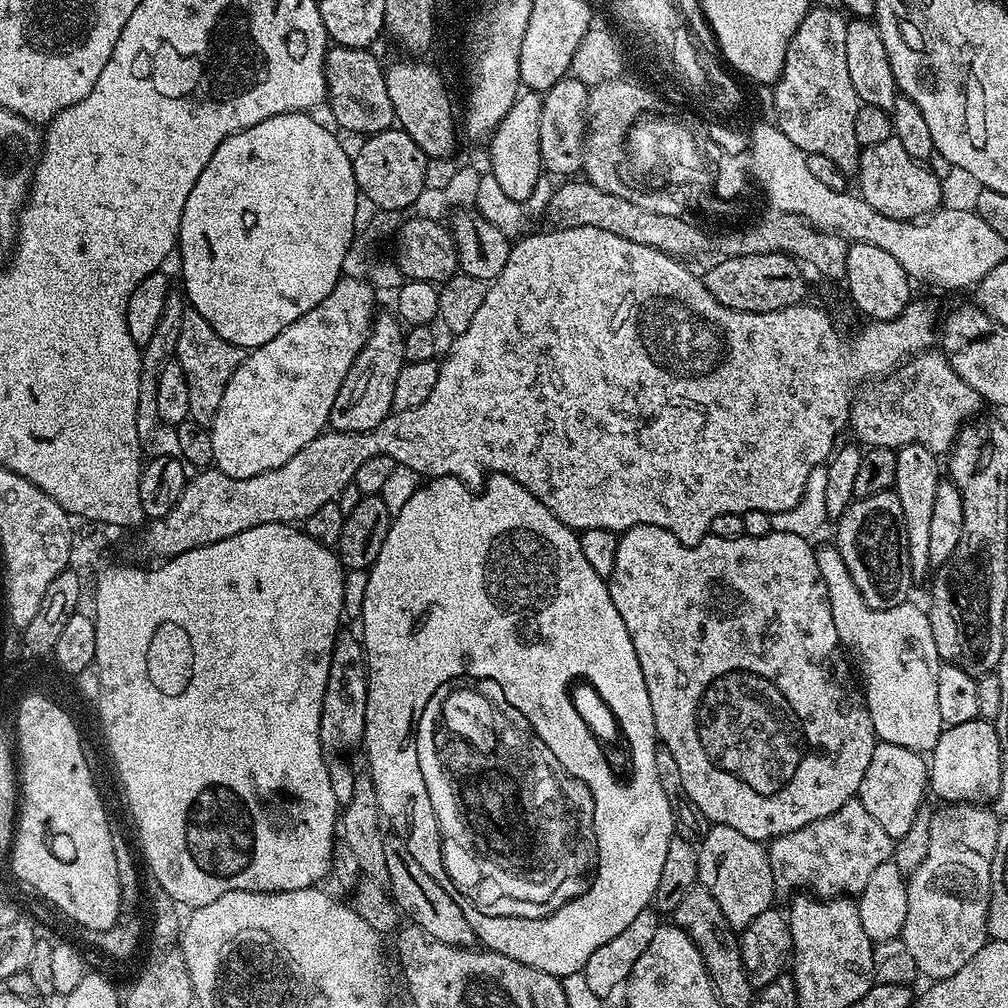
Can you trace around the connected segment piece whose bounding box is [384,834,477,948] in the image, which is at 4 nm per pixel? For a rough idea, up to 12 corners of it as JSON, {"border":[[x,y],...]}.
{"border":[[385,835],[387,887],[423,935],[477,943],[461,903],[403,835]]}

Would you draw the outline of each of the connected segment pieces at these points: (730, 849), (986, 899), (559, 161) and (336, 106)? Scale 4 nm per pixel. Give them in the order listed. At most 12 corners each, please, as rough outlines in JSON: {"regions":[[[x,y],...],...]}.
{"regions":[[[712,824],[699,887],[743,930],[778,896],[767,847]],[[945,803],[907,877],[902,933],[921,977],[987,944],[1001,817]],[[590,88],[543,93],[540,159],[560,178],[583,166]],[[332,46],[328,100],[348,132],[393,127],[386,68],[367,48]]]}

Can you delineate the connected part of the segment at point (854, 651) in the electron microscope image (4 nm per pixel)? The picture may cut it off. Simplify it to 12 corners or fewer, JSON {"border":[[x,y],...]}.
{"border":[[817,547],[877,741],[931,753],[942,661],[915,602],[866,606]]}

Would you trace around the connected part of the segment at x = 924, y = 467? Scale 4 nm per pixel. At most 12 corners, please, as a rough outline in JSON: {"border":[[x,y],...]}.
{"border":[[921,444],[896,452],[913,581],[930,562],[930,522],[942,479],[937,453]]}

